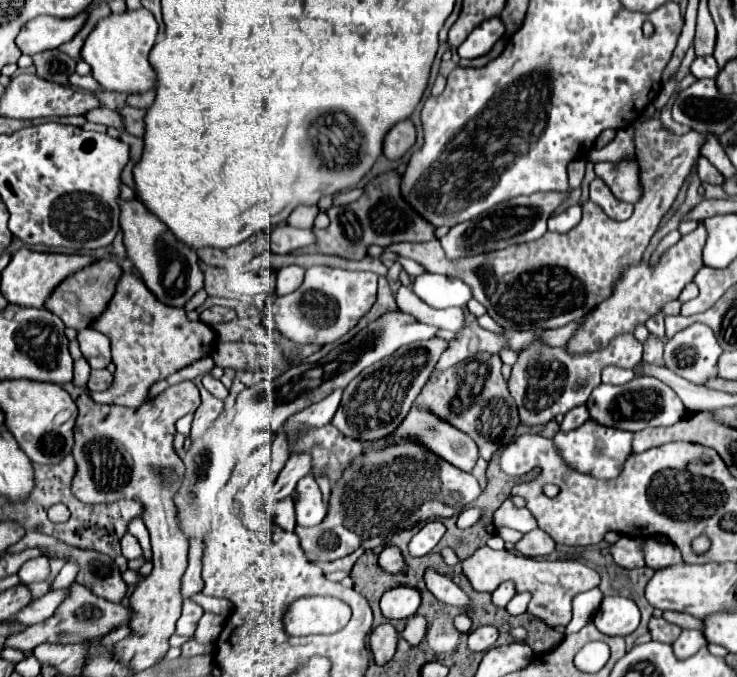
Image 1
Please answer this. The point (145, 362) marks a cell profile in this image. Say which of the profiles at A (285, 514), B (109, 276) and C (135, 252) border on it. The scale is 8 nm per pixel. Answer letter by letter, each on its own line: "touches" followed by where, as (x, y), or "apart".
A: apart
B: touches (108, 301)
C: touches (156, 297)

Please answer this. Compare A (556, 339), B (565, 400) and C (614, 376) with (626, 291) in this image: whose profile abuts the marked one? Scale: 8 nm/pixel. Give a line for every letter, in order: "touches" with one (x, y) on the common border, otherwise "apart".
A: touches (576, 330)
B: touches (596, 349)
C: apart

